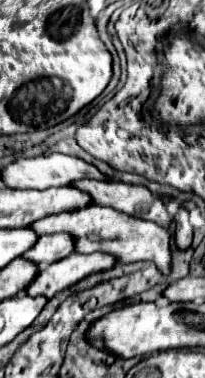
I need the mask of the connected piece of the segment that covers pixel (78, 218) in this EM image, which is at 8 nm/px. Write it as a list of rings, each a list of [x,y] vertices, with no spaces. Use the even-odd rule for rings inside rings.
[[[85,206],[85,210],[73,210],[73,214],[51,214],[49,218],[41,218],[29,226],[31,230],[37,230],[37,234],[55,234],[55,232],[67,232],[71,234],[75,242],[75,252],[79,254],[93,254],[93,252],[105,252],[113,254],[117,262],[139,262],[139,260],[151,260],[157,264],[157,268],[163,274],[169,274],[171,268],[171,250],[169,250],[169,232],[163,226],[157,226],[155,222],[141,220],[129,214],[123,214],[113,208],[105,206]]]

